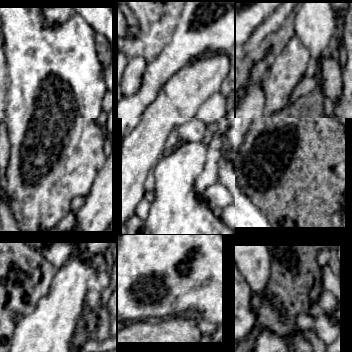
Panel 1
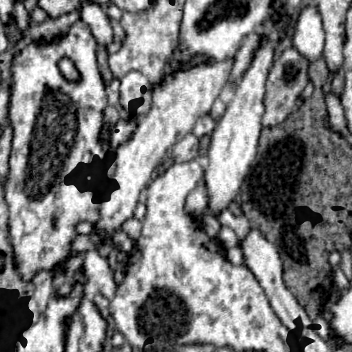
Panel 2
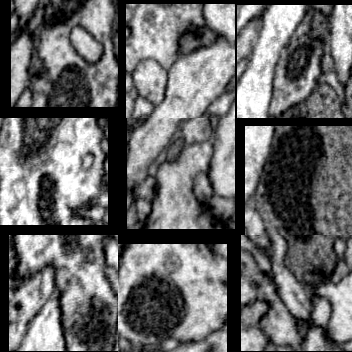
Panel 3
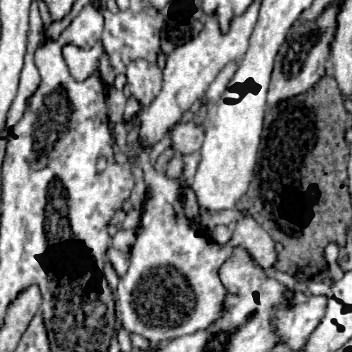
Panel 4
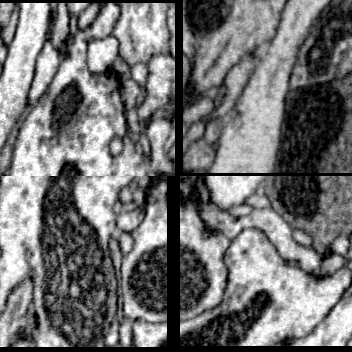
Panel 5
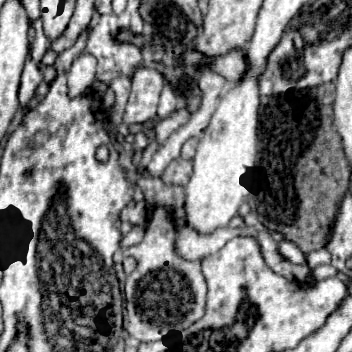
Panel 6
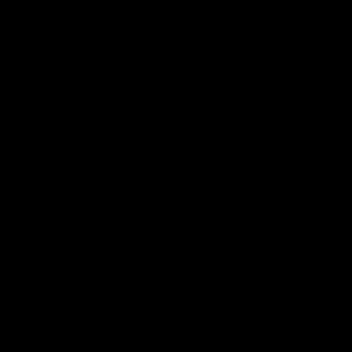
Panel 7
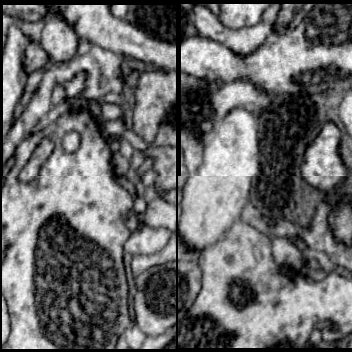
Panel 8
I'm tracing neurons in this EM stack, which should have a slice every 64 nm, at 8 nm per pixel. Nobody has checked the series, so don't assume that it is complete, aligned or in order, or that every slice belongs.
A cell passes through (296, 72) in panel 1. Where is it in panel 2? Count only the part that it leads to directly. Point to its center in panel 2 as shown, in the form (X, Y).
(289, 76)

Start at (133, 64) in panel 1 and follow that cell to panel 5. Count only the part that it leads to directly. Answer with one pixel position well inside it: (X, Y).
(165, 75)

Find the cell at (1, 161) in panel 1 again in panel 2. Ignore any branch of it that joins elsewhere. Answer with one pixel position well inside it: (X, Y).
(0, 154)

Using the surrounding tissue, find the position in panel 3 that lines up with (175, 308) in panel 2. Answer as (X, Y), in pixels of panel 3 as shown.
(167, 300)

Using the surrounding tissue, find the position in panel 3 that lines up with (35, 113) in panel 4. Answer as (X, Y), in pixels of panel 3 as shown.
(46, 102)

